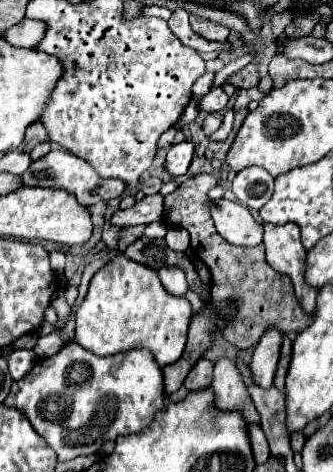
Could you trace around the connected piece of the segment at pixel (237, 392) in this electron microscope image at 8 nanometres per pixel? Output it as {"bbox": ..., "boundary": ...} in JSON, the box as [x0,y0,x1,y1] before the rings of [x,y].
{"bbox":[213,359,259,425],"boundary":[[[219,359],[215,363],[215,375],[213,375],[213,391],[215,391],[215,405],[225,411],[239,409],[243,411],[243,417],[251,425],[259,425],[259,413],[243,385],[243,379],[231,359]]]}

